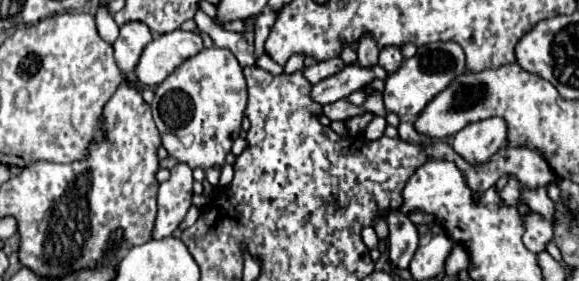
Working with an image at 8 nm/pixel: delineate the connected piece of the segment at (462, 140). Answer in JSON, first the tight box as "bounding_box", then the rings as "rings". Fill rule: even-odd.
{"bounding_box":[451,118,507,164],"rings":[[[487,118],[473,124],[467,124],[467,128],[459,130],[451,138],[451,148],[463,156],[469,164],[483,164],[489,162],[489,158],[505,146],[507,140],[507,126],[503,118]]]}

